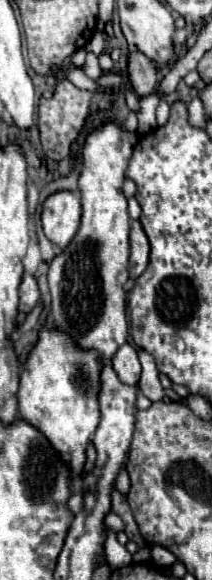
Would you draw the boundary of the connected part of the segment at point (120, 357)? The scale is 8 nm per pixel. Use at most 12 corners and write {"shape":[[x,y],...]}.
{"shape":[[121,345],[111,359],[119,379],[137,385],[141,365],[137,349]]}

